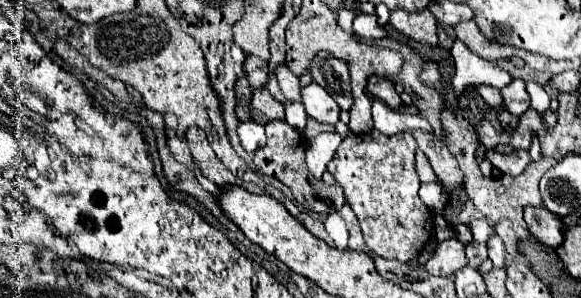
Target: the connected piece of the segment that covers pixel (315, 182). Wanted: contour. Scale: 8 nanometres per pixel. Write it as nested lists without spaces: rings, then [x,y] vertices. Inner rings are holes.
[[[270,122],[270,124],[266,124],[266,136],[268,136],[268,144],[262,150],[256,150],[256,154],[254,154],[256,170],[260,174],[276,176],[282,184],[286,184],[292,190],[294,200],[300,202],[306,210],[318,212],[318,214],[338,212],[342,208],[342,204],[344,204],[344,192],[342,192],[342,188],[338,184],[326,186],[322,180],[314,178],[308,172],[308,166],[306,166],[306,160],[304,160],[304,152],[306,152],[306,144],[308,144],[306,136],[298,134],[298,130],[294,130],[286,122]]]

